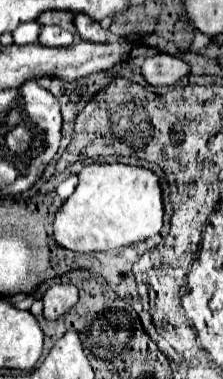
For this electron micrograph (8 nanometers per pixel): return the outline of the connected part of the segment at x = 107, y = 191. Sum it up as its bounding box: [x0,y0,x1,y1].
[54,164,162,254]

